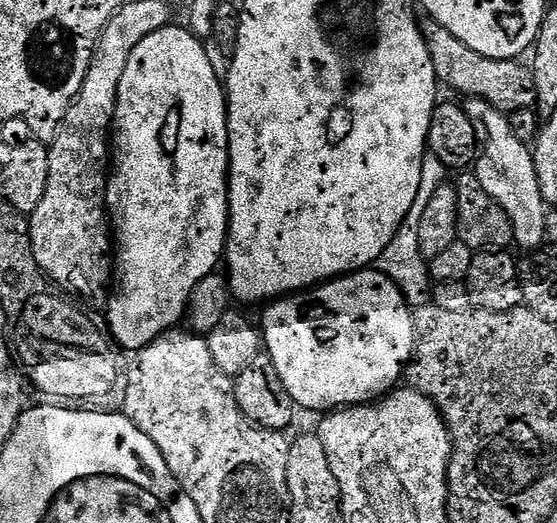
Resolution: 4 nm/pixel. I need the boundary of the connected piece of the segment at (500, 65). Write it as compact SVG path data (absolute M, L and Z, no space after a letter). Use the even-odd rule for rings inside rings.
M429 18L423 20L422 30L431 62L435 66L438 65L437 70L440 73L441 71L448 73L453 85L460 92L470 95L469 97L474 99L483 97L491 107L507 115L528 106L532 101L532 95L534 99L529 74L525 66L523 69L521 62L517 60L490 61L489 58L474 53L472 49L468 49L457 39L446 41L448 37L446 29L442 29ZM442 41L448 43L442 43Z

